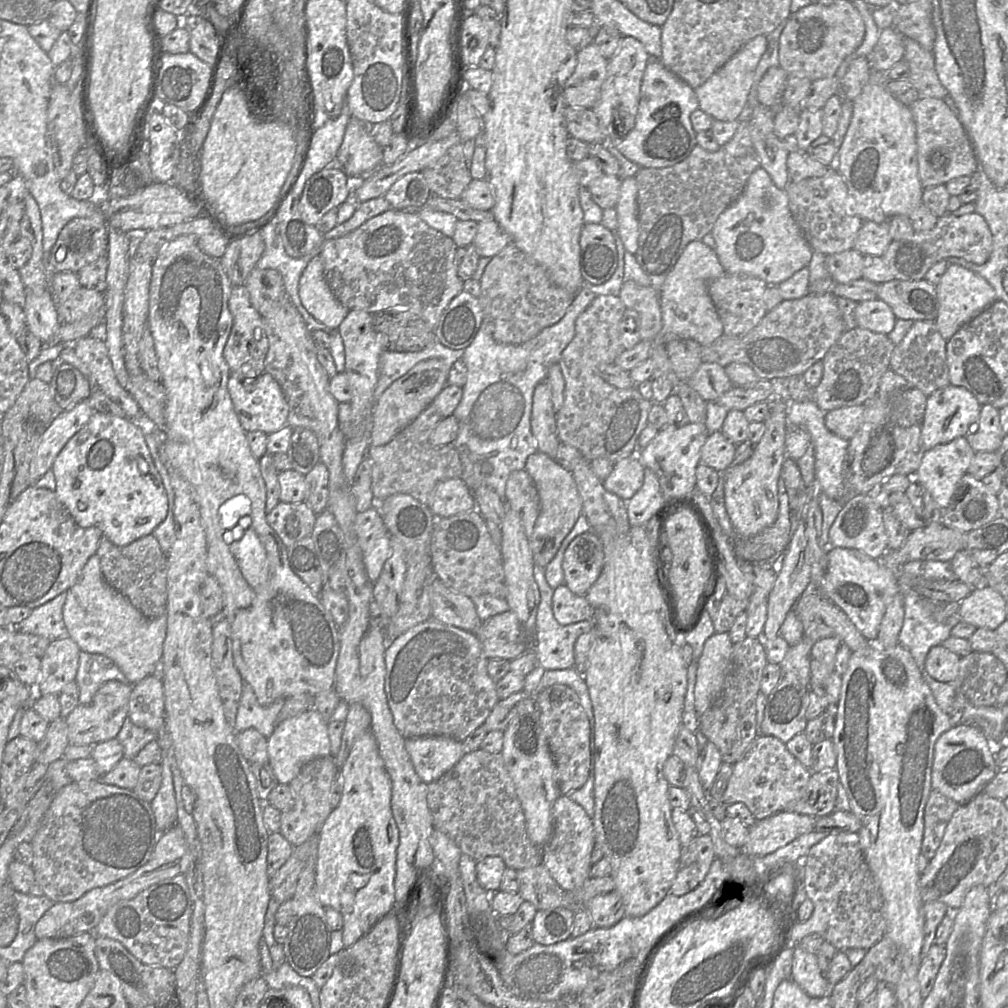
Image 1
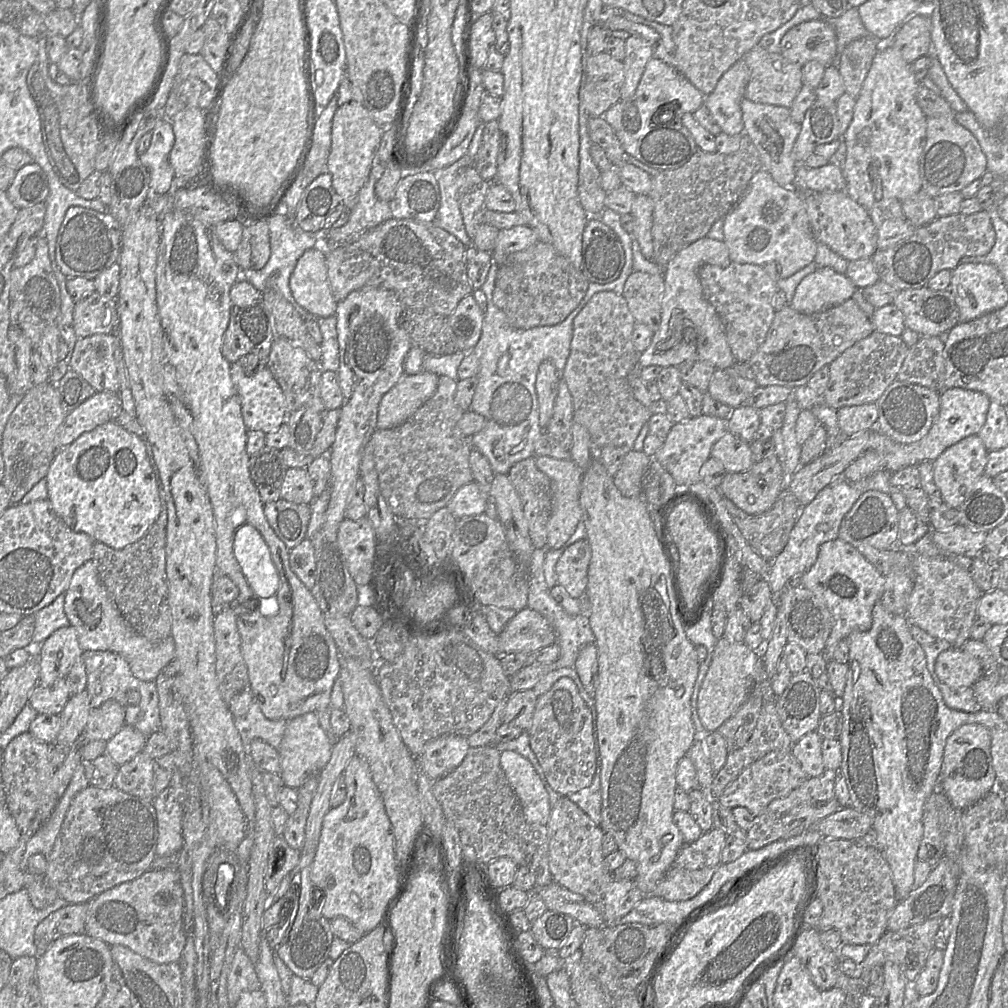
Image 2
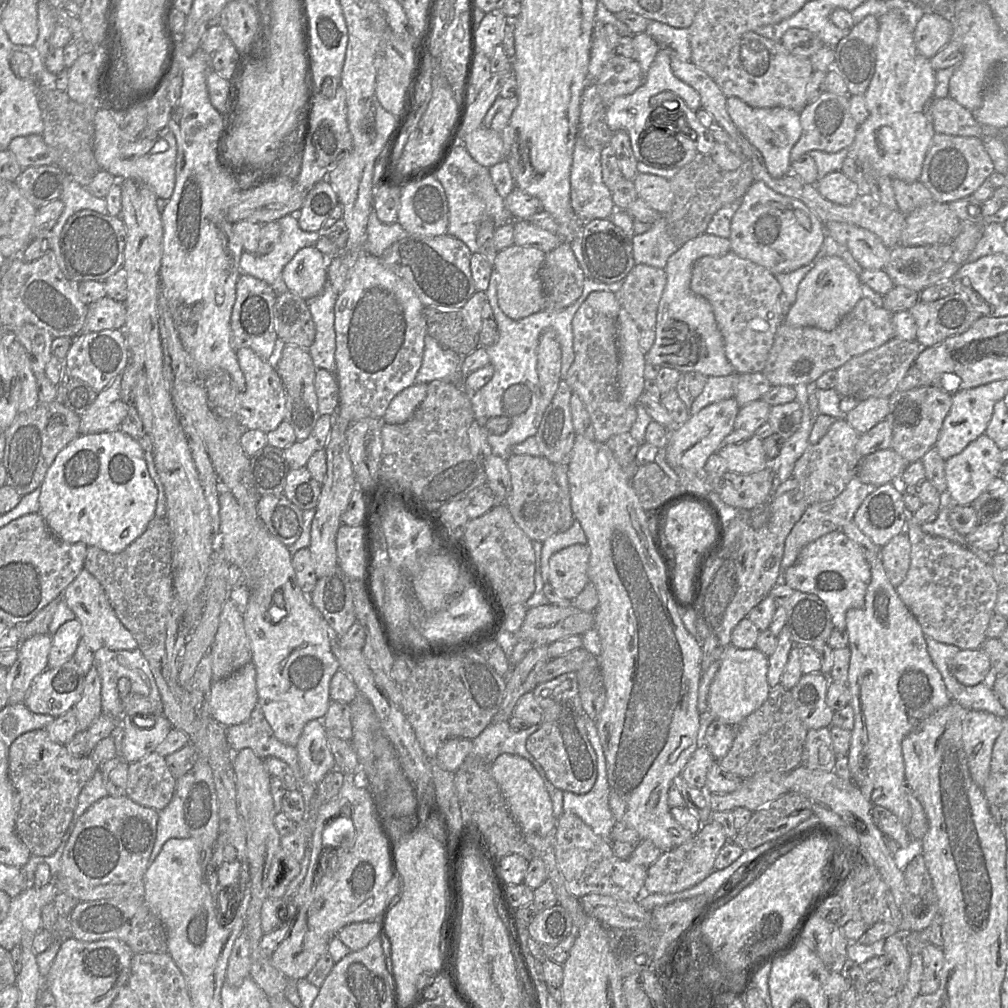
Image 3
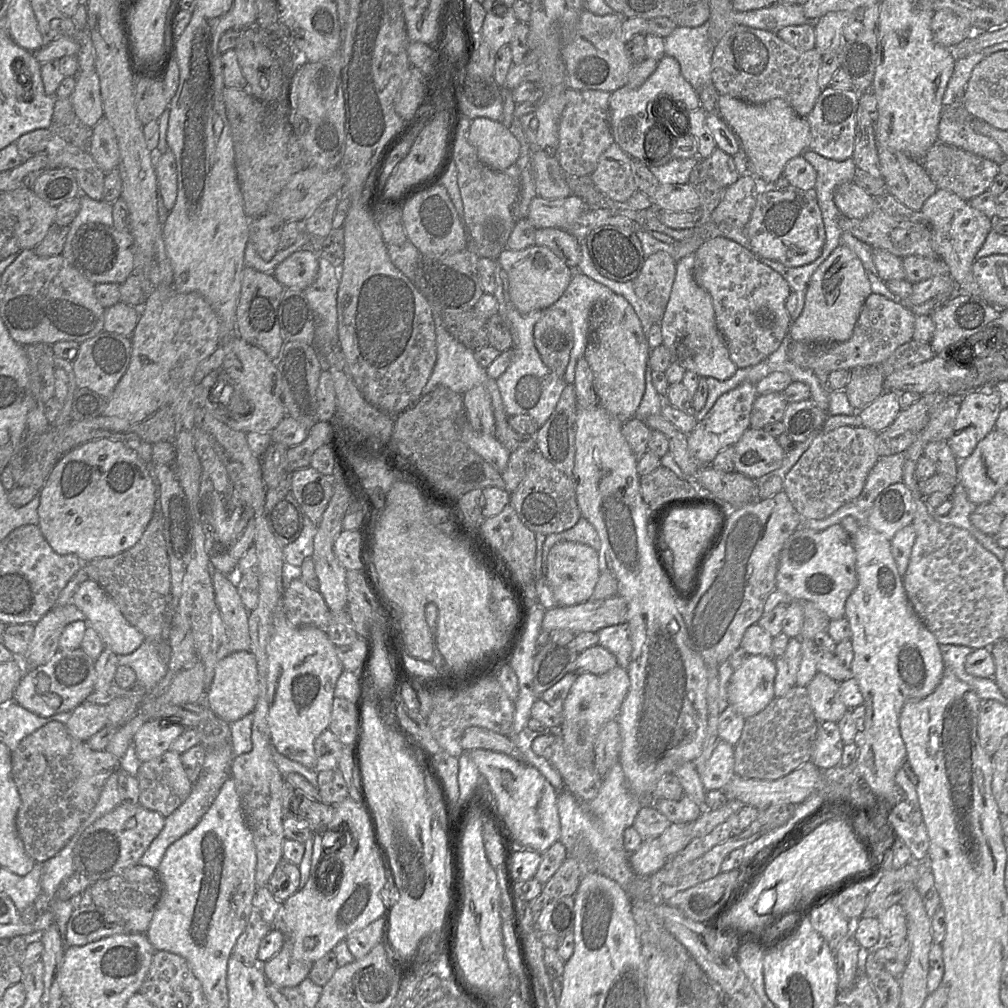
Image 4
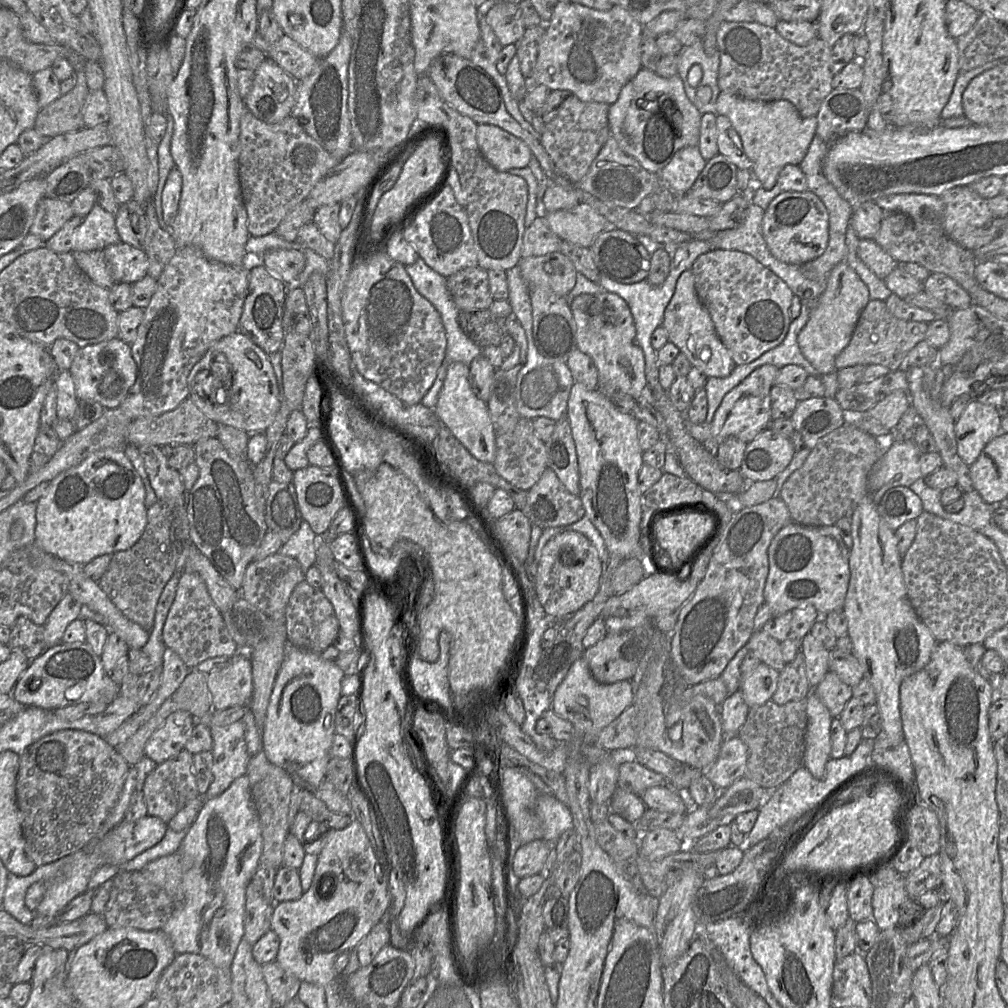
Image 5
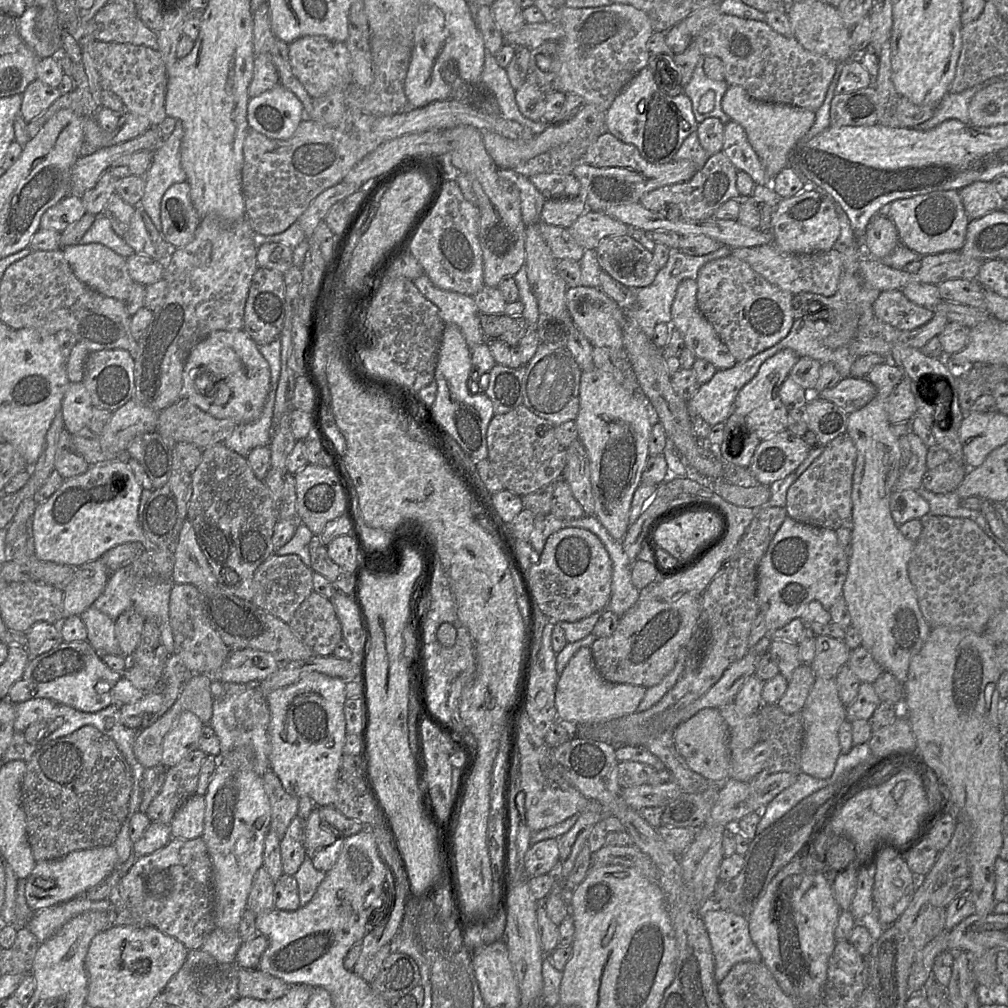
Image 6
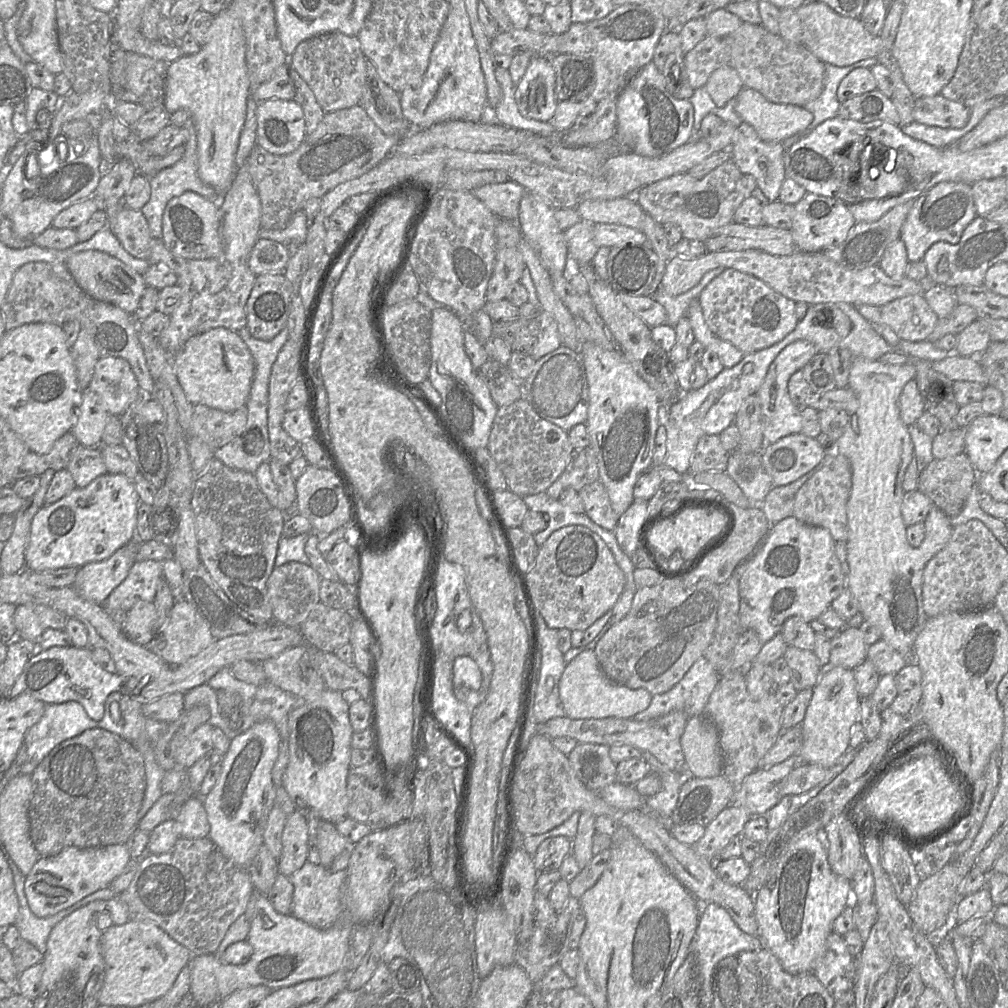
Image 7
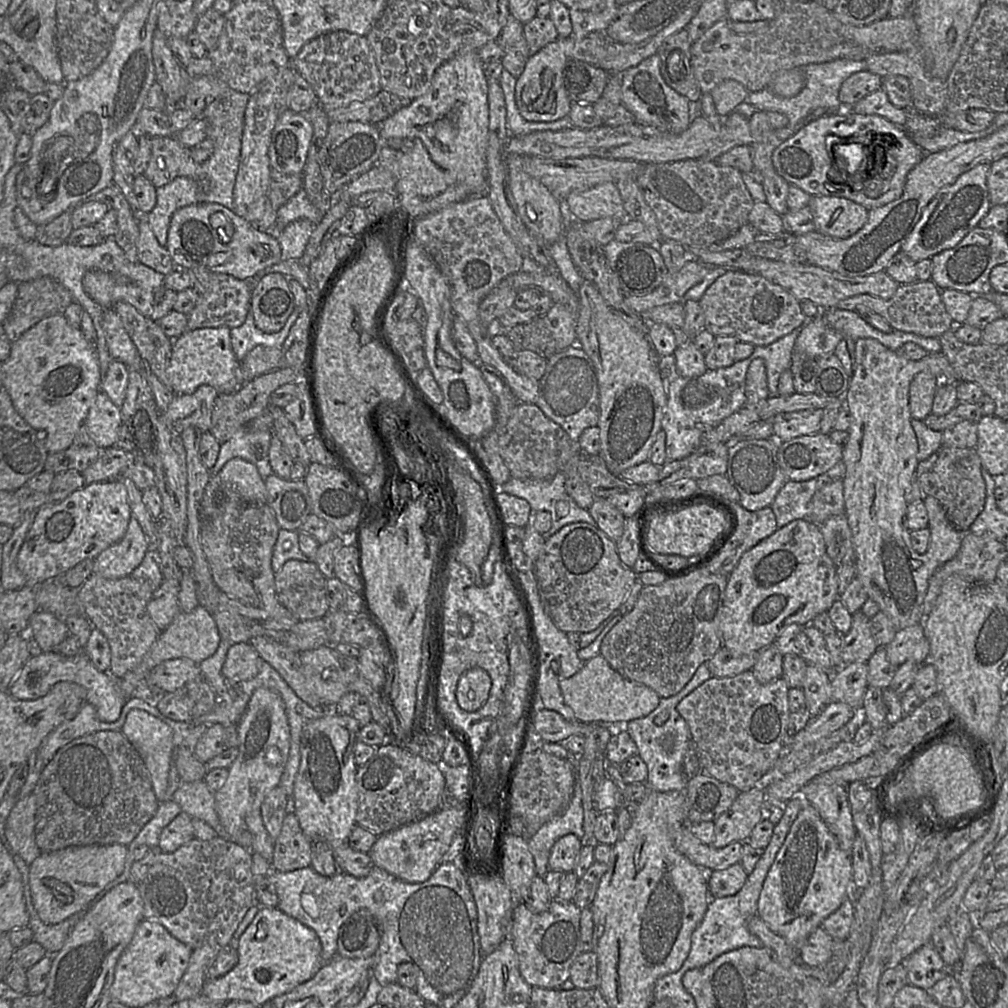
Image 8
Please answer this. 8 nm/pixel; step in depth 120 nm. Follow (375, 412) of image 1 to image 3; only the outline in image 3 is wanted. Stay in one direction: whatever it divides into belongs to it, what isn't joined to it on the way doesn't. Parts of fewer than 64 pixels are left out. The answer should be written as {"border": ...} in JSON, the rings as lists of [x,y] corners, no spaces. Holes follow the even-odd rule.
{"border":[[[415,382],[399,392],[390,402],[382,420],[388,424],[408,421],[427,395],[428,384]]]}

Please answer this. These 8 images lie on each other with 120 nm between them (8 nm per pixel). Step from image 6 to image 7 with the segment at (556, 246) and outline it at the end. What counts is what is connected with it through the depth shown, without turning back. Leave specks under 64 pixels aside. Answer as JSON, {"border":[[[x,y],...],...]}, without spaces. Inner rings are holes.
{"border":[[[584,220],[564,230],[567,257],[579,264],[590,264],[599,248],[594,242],[593,232],[594,224]]]}

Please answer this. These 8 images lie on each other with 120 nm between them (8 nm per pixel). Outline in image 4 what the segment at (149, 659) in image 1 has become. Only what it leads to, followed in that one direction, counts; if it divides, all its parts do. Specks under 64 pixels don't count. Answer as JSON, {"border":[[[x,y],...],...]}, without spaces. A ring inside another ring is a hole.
{"border":[[[84,581],[73,595],[71,604],[85,615],[87,626],[97,632],[104,647],[116,655],[131,654],[145,642],[143,634],[124,618],[114,600],[95,581]]]}

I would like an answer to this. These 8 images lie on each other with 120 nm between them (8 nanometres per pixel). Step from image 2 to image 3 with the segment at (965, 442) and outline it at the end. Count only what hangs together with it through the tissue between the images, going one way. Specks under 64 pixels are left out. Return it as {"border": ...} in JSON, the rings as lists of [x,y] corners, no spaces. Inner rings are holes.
{"border":[[[982,434],[962,452],[945,460],[947,491],[958,505],[970,505],[995,477],[1000,476],[1000,454],[994,441]]]}

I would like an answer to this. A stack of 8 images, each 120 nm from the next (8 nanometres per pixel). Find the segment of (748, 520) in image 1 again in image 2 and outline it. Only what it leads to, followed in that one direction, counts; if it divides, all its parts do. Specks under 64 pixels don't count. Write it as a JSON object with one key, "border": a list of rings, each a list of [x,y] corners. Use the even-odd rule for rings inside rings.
{"border":[[[773,452],[746,471],[726,471],[718,489],[745,513],[758,515],[772,507],[785,486],[783,467]]]}

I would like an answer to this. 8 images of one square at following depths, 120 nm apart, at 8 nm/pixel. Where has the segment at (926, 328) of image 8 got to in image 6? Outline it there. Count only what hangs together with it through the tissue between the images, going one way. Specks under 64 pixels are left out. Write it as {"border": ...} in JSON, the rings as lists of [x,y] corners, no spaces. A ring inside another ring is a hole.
{"border":[[[901,290],[880,293],[873,304],[876,318],[900,330],[914,330],[931,320],[933,309],[910,301]]]}

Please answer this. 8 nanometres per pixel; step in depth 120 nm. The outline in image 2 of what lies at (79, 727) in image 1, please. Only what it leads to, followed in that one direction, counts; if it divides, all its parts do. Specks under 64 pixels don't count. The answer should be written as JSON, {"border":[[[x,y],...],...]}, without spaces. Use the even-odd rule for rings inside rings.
{"border":[[[107,700],[96,708],[91,708],[87,724],[82,733],[82,738],[87,741],[112,739],[125,724],[125,706],[115,700]]]}

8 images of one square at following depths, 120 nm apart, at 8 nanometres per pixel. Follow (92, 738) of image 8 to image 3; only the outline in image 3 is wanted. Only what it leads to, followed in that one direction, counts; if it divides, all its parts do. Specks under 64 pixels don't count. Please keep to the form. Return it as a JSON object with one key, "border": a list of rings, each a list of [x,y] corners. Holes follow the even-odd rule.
{"border":[[[45,728],[14,740],[8,748],[8,770],[20,800],[16,832],[32,855],[46,857],[57,850],[73,818],[78,796],[99,766],[90,755],[71,755],[65,744],[54,741]]]}

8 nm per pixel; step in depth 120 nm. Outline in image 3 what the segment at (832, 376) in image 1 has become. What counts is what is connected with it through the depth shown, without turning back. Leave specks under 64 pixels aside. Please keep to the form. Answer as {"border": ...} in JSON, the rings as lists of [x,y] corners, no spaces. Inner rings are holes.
{"border":[[[895,336],[875,349],[852,357],[837,368],[834,389],[841,398],[845,396],[852,396],[860,400],[869,397],[888,398],[897,391],[899,382],[924,348],[928,347],[923,347],[916,340],[908,341]]]}

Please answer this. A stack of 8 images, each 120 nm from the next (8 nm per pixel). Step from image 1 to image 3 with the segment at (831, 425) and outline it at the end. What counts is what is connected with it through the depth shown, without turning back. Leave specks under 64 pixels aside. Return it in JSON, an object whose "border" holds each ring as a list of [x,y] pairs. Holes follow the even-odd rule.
{"border":[[[869,397],[860,400],[853,409],[845,413],[845,420],[859,434],[863,434],[882,420],[889,413],[889,401],[884,397]]]}

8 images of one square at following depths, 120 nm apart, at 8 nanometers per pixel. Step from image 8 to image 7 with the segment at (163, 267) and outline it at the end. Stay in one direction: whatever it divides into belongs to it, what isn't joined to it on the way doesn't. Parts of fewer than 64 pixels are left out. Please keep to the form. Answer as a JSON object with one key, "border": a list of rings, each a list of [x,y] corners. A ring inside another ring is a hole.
{"border":[[[124,206],[115,217],[107,219],[107,226],[129,254],[149,260],[152,236],[141,210]]]}

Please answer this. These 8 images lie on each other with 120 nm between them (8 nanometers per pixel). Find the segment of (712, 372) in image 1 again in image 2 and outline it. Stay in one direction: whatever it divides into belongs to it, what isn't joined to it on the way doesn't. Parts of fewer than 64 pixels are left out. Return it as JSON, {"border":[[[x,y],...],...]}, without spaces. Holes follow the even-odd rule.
{"border":[[[730,366],[714,370],[707,392],[715,400],[736,408],[743,405],[757,387],[755,379],[742,377],[733,366]]]}

